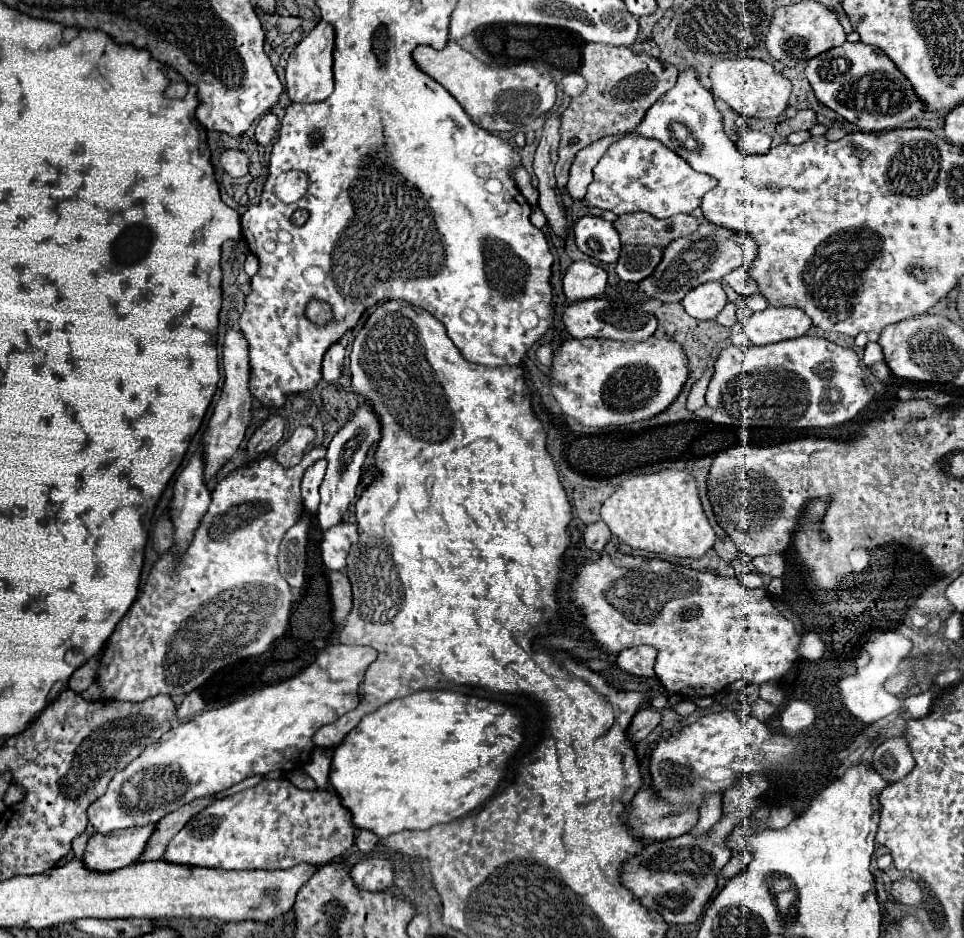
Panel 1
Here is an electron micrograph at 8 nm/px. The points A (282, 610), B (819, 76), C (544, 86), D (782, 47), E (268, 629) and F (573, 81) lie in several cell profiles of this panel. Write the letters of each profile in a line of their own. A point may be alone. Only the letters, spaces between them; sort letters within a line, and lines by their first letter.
A E
B
C
D
F

